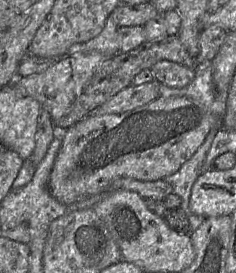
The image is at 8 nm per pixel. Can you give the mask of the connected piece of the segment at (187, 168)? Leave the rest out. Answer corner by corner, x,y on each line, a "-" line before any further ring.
213,128
207,134
205,140
195,153
176,172
163,179
172,186
173,193
181,199
182,210
185,212
190,222
188,234
196,230
204,220
203,217
192,213
189,208
189,199
193,183
203,172
206,154
216,135
217,129
218,128

